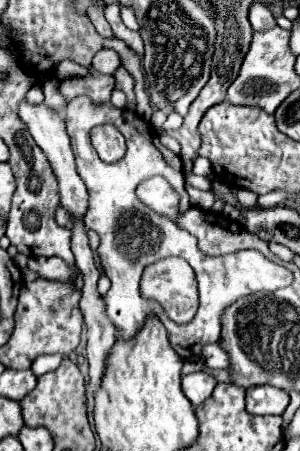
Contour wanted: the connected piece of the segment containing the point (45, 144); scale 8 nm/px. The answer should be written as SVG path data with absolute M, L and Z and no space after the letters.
M22 100L18 104L18 116L20 120L28 126L34 142L42 148L42 152L46 154L46 158L52 164L52 170L58 178L60 184L60 204L72 214L72 218L76 216L84 216L86 208L88 208L88 192L86 192L86 184L80 178L78 170L76 170L76 162L74 162L74 152L72 152L72 144L70 144L70 136L66 132L66 122L60 114L52 112L52 108L44 106L44 104L30 104L28 100Z

